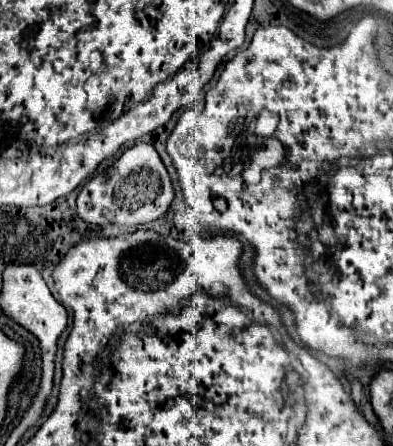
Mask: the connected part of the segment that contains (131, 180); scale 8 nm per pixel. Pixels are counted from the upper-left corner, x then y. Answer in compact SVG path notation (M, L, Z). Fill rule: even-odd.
M137 143L131 149L125 149L117 159L117 173L111 179L103 175L87 181L77 197L77 215L93 225L143 225L161 217L175 193L171 187L169 173L157 155L155 147L149 143Z

